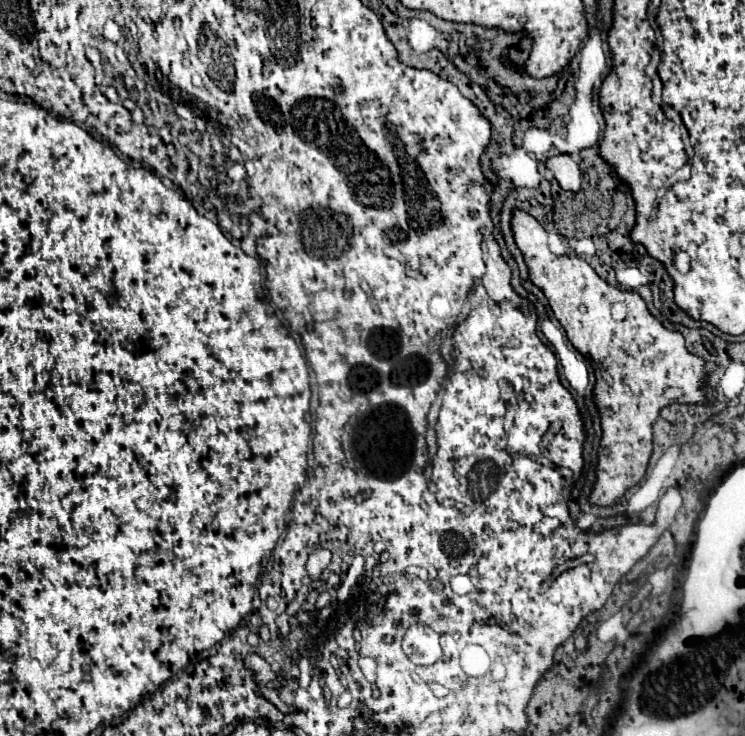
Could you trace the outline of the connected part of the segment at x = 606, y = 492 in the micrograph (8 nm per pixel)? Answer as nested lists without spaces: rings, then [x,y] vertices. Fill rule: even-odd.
[[[514,212],[512,218],[512,230],[518,248],[524,254],[526,266],[530,268],[530,280],[542,288],[546,294],[552,312],[556,314],[558,322],[564,326],[568,340],[572,346],[590,360],[596,376],[596,386],[594,386],[594,400],[600,410],[602,418],[602,442],[600,442],[600,452],[598,452],[598,468],[596,468],[596,484],[592,490],[592,504],[598,506],[612,506],[616,500],[634,484],[638,484],[644,478],[648,458],[652,454],[652,424],[658,416],[658,412],[672,404],[680,402],[674,396],[670,396],[672,390],[680,390],[682,402],[710,402],[714,400],[710,396],[710,390],[704,388],[704,360],[690,354],[684,346],[684,336],[678,330],[668,330],[662,326],[658,318],[650,314],[646,308],[644,300],[636,292],[622,292],[608,282],[604,282],[592,266],[578,258],[578,256],[556,256],[550,252],[548,242],[546,242],[546,230],[538,224],[536,218],[528,216],[526,212]],[[614,302],[624,302],[626,304],[626,318],[624,320],[614,320],[610,310]]]

